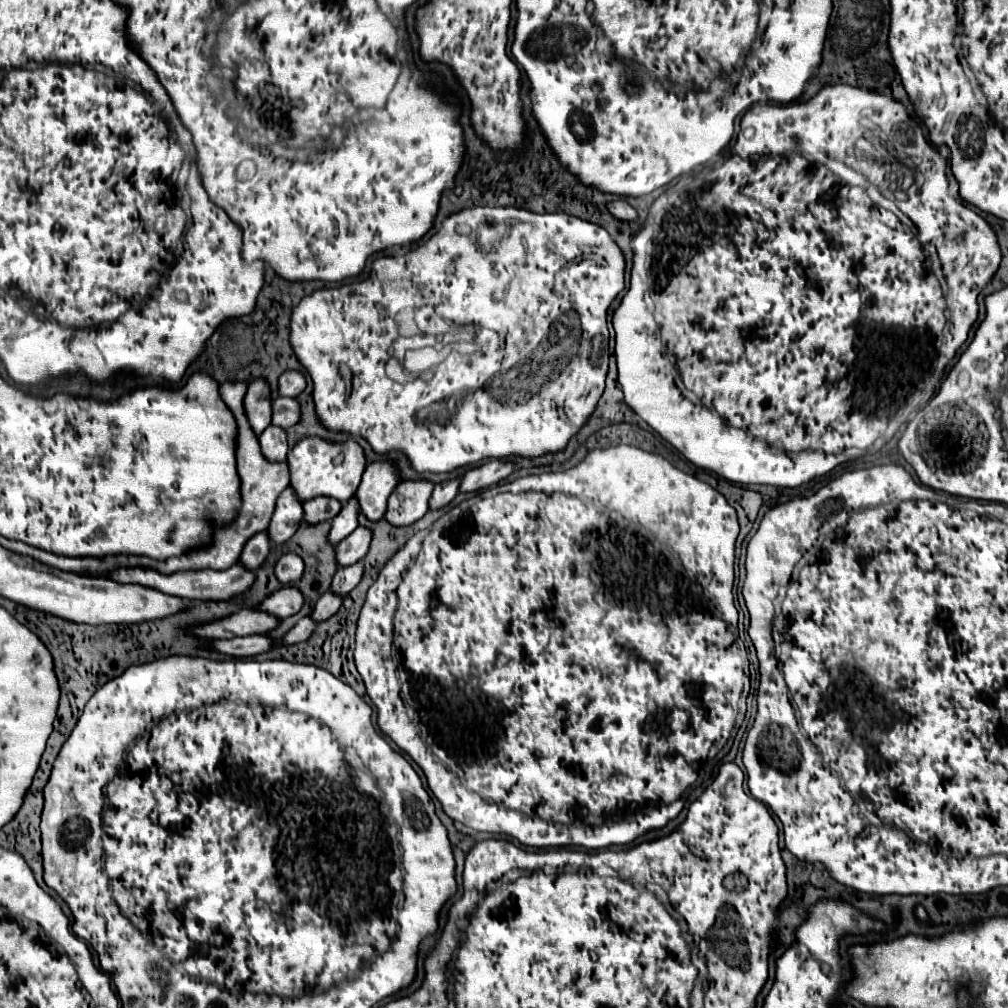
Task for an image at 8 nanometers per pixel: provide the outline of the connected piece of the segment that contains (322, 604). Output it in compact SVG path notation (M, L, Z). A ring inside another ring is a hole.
M328 591L326 595L322 595L322 599L318 599L312 617L314 617L316 621L324 621L324 619L332 617L332 615L342 607L342 601L344 601L344 595L338 595L338 593Z

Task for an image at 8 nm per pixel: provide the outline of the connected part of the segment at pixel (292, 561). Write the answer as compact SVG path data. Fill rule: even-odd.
M286 553L276 563L276 577L282 583L294 583L302 577L302 573L304 573L304 561L296 553Z

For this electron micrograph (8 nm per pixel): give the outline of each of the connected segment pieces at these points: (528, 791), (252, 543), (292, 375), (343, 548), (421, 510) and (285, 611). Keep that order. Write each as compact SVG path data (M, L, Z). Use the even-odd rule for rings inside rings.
M614 445L608 449L592 449L572 469L528 475L528 477L516 479L511 483L486 489L486 491L462 501L460 505L450 509L446 515L442 515L424 537L420 531L420 533L412 535L400 551L396 551L396 555L386 563L386 567L384 567L386 571L382 569L382 575L370 587L366 603L362 607L362 613L358 619L358 629L356 629L354 661L356 661L358 673L364 679L366 693L378 709L378 727L422 767L422 771L428 779L428 787L434 793L434 797L442 803L446 815L454 821L464 823L466 827L470 827L474 831L506 835L506 837L518 839L526 847L578 845L578 847L596 851L596 849L606 849L612 845L630 845L636 839L640 839L642 835L646 835L654 829L666 827L684 809L685 802L682 802L680 797L684 795L684 791L688 787L692 787L696 783L698 771L702 769L704 759L712 759L722 751L722 747L726 745L726 741L735 727L736 719L744 719L747 711L747 698L751 688L749 661L744 643L736 633L738 631L738 611L734 607L734 595L732 595L734 545L736 545L738 533L740 533L738 515L736 515L734 507L728 505L728 501L724 499L722 493L712 489L708 483L702 483L696 477L676 469L662 455L654 455L654 453L642 451L632 445ZM594 539L600 541L598 543L600 547L598 547L598 551L588 555L586 541L588 541L588 545L592 545L590 541L594 541ZM578 565L588 567L586 569L588 573L584 577L576 577ZM654 591L656 591L656 597L664 599L664 601L672 601L672 597L674 597L672 609L676 613L678 613L678 609L676 609L678 603L680 603L680 607L682 605L686 607L686 613L684 615L680 613L680 621L668 623L664 619L664 613L666 613L664 603L660 605L662 607L660 613L658 613L660 607L654 607L654 609L650 607ZM398 677L402 681L402 695L406 695L406 697L398 695Z
M260 531L258 535L254 535L254 537L246 543L240 561L242 561L246 567L258 569L258 567L264 563L264 559L268 557L270 547L272 547L272 543L270 543L268 531Z
M284 371L278 383L278 391L284 397L298 397L306 389L306 377L300 371Z
M358 527L352 531L346 539L342 539L336 547L336 559L340 567L352 565L366 557L372 541L372 529L370 527Z
M408 479L402 481L388 499L386 519L396 527L412 525L414 521L422 519L430 509L428 501L432 497L434 483L428 479Z
M282 587L280 591L274 591L268 599L264 599L258 609L270 611L272 615L276 615L278 619L286 619L294 613L298 613L304 605L304 597L302 591L298 587Z

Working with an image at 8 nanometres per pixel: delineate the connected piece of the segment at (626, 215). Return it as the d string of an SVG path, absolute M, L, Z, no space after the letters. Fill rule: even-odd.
M612 201L612 203L608 203L608 209L616 219L622 219L622 221L636 221L638 219L638 213L626 201Z

